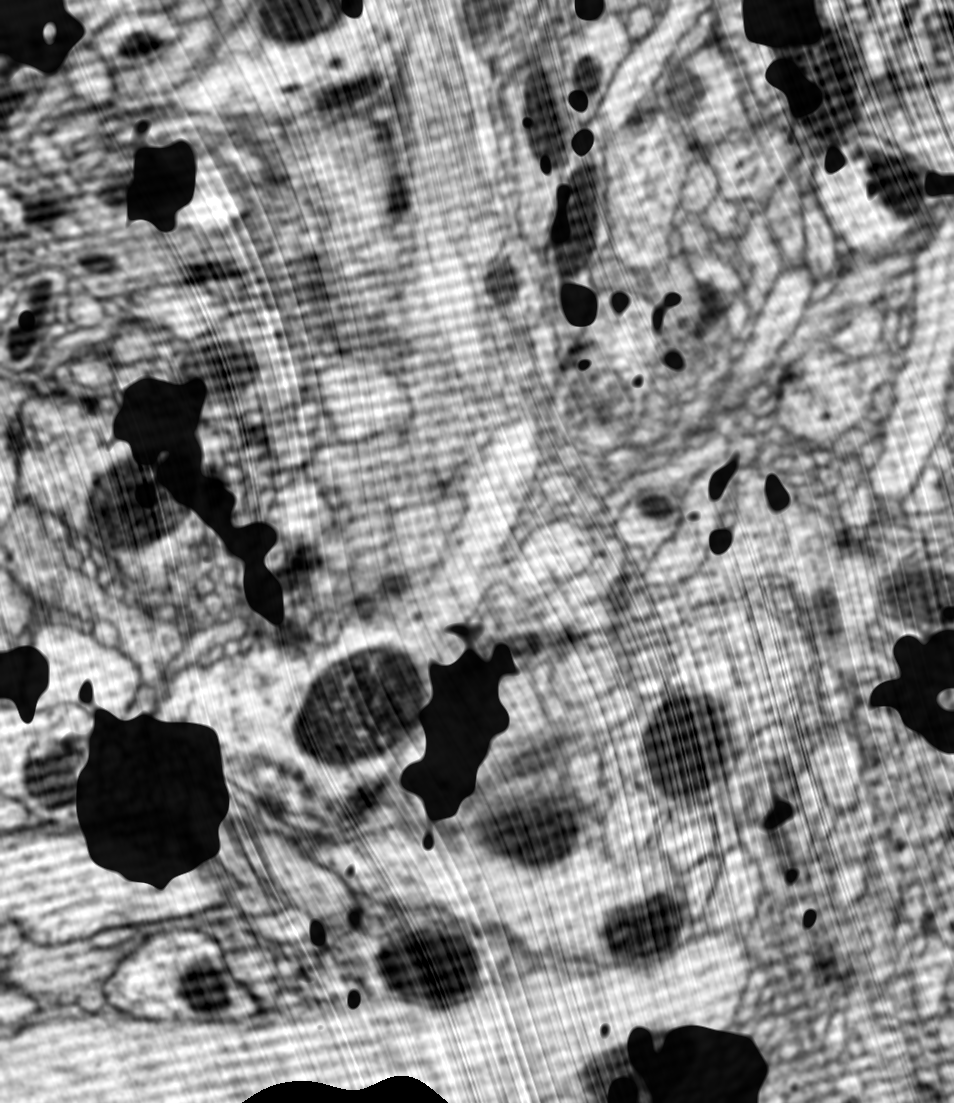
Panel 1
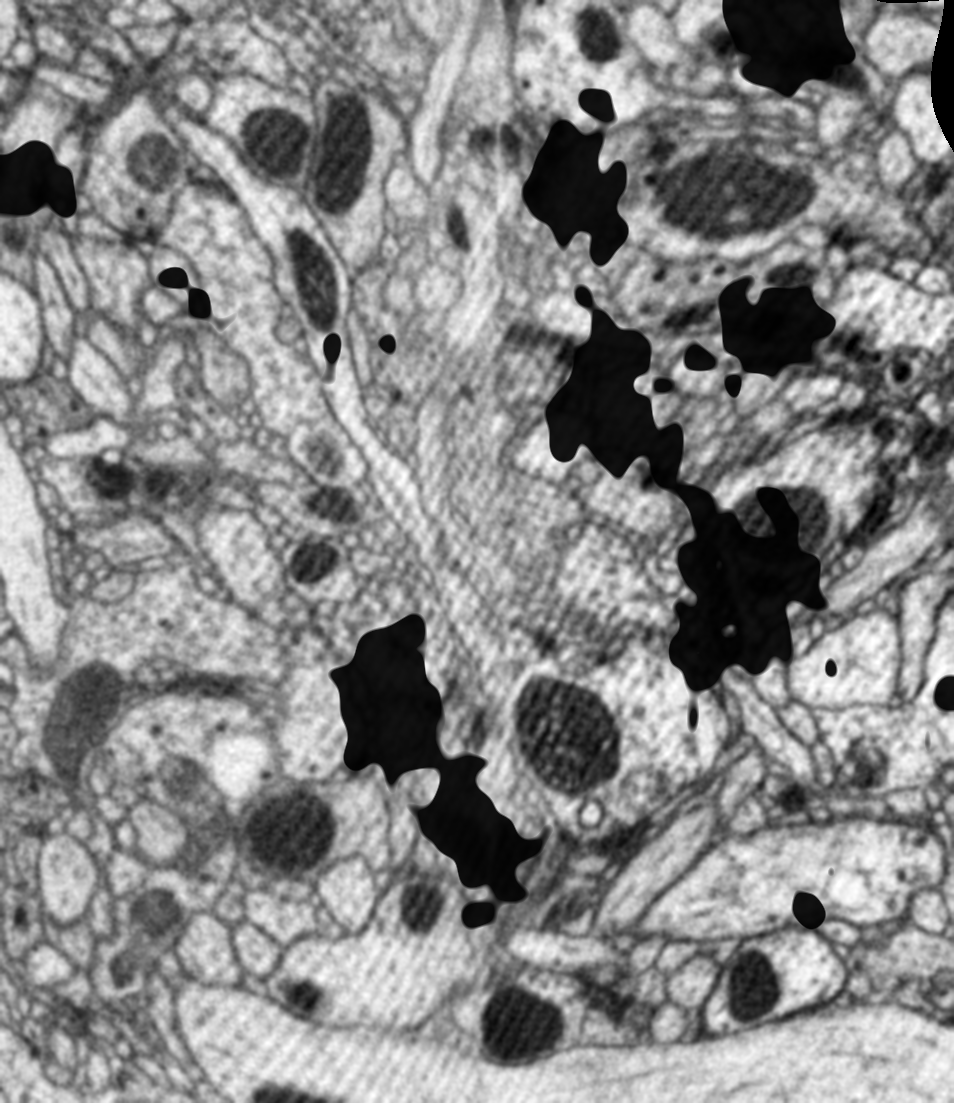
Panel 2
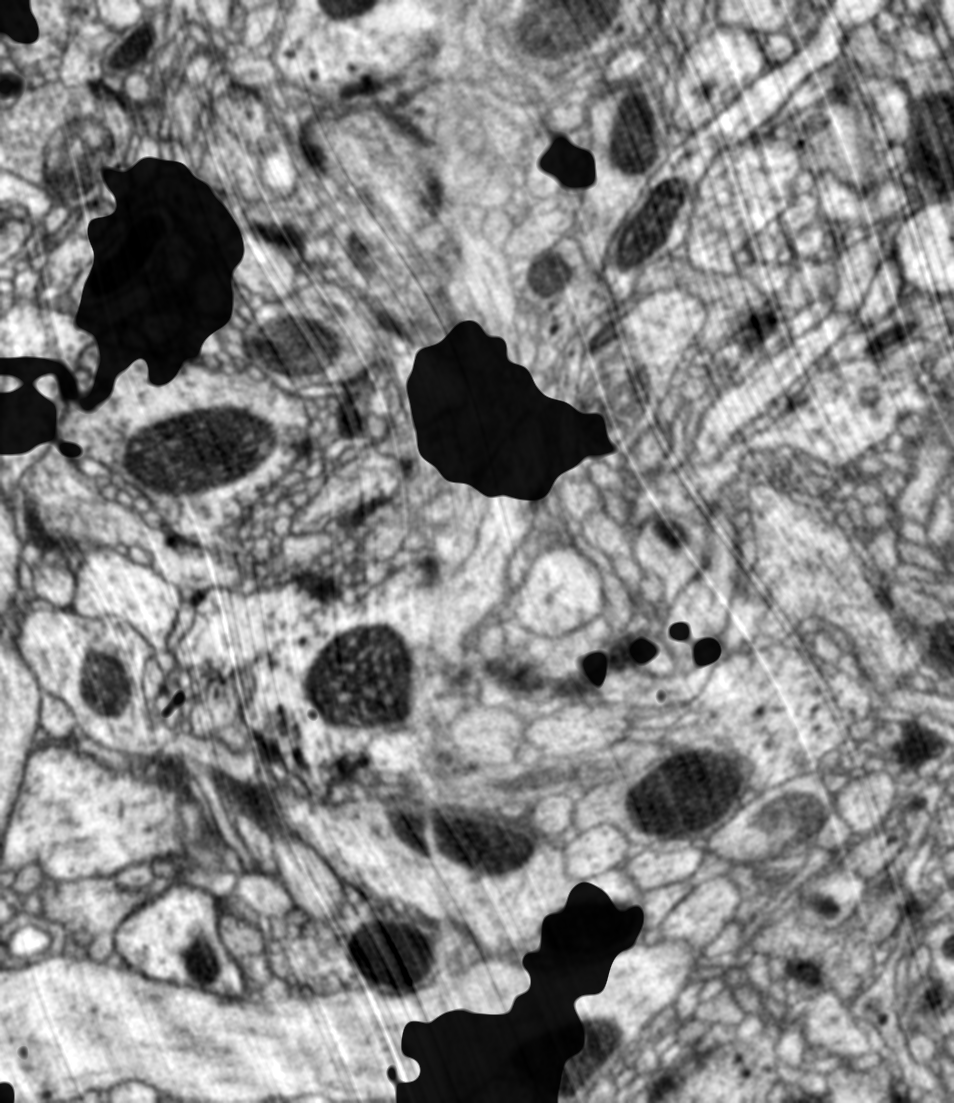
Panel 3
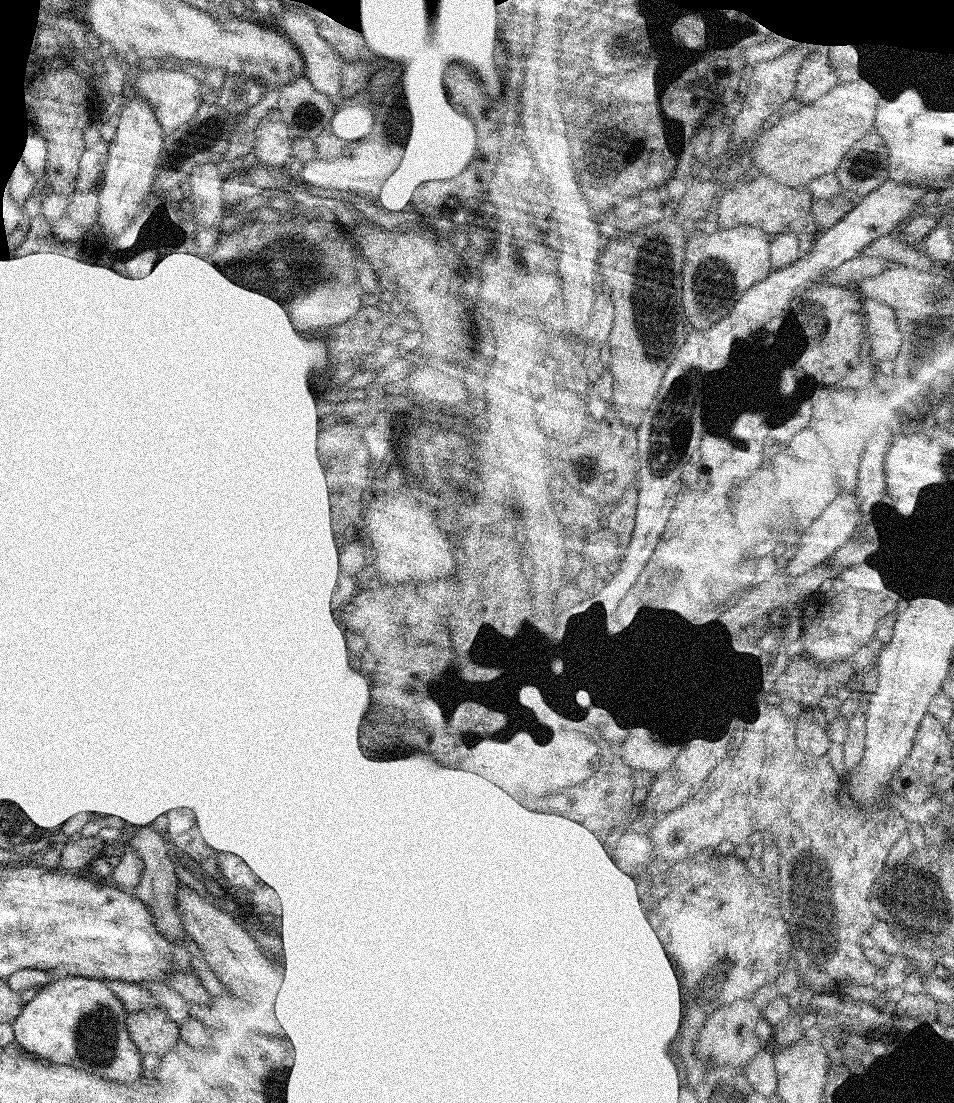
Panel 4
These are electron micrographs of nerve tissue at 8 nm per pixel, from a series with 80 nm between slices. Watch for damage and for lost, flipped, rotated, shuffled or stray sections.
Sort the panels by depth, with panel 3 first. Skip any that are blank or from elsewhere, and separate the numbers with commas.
3, 1, 4, 2

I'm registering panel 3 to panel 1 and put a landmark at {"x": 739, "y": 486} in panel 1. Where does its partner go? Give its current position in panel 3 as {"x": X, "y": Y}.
{"x": 756, "y": 506}

